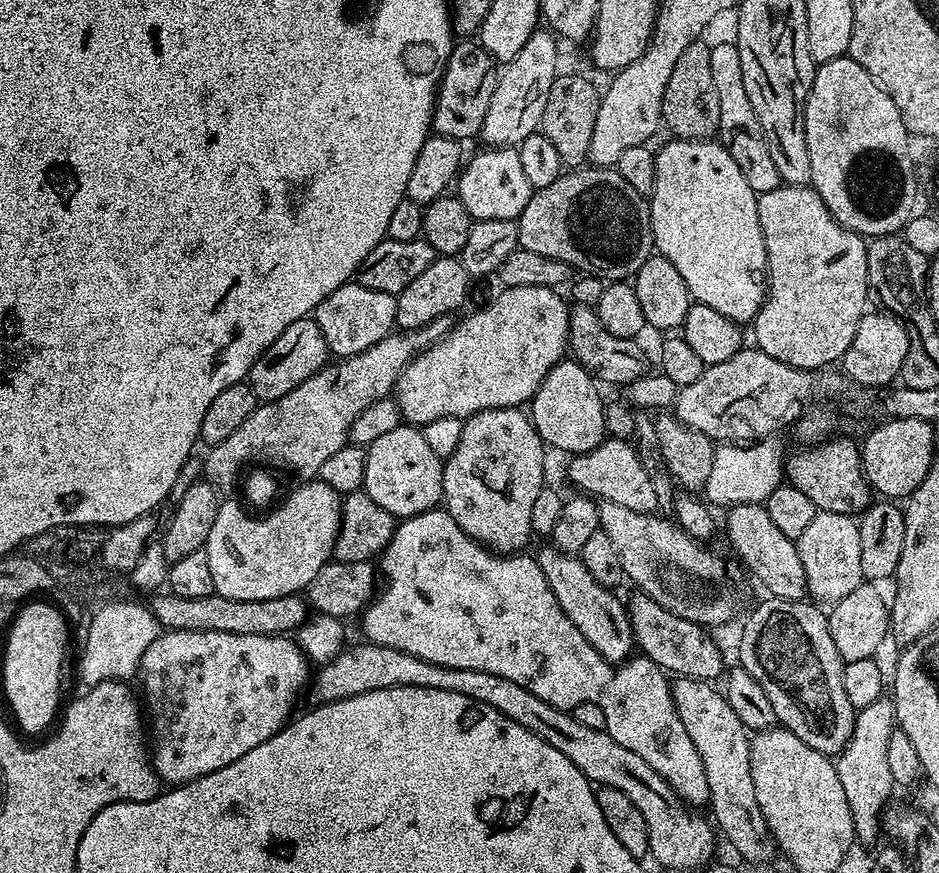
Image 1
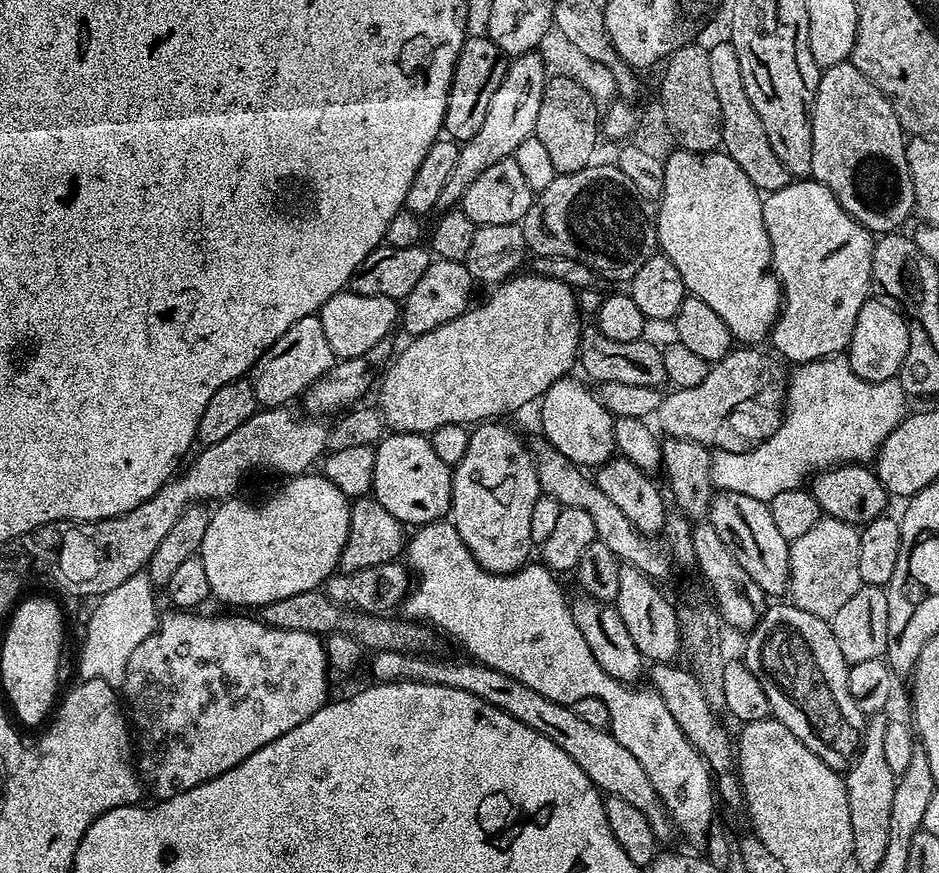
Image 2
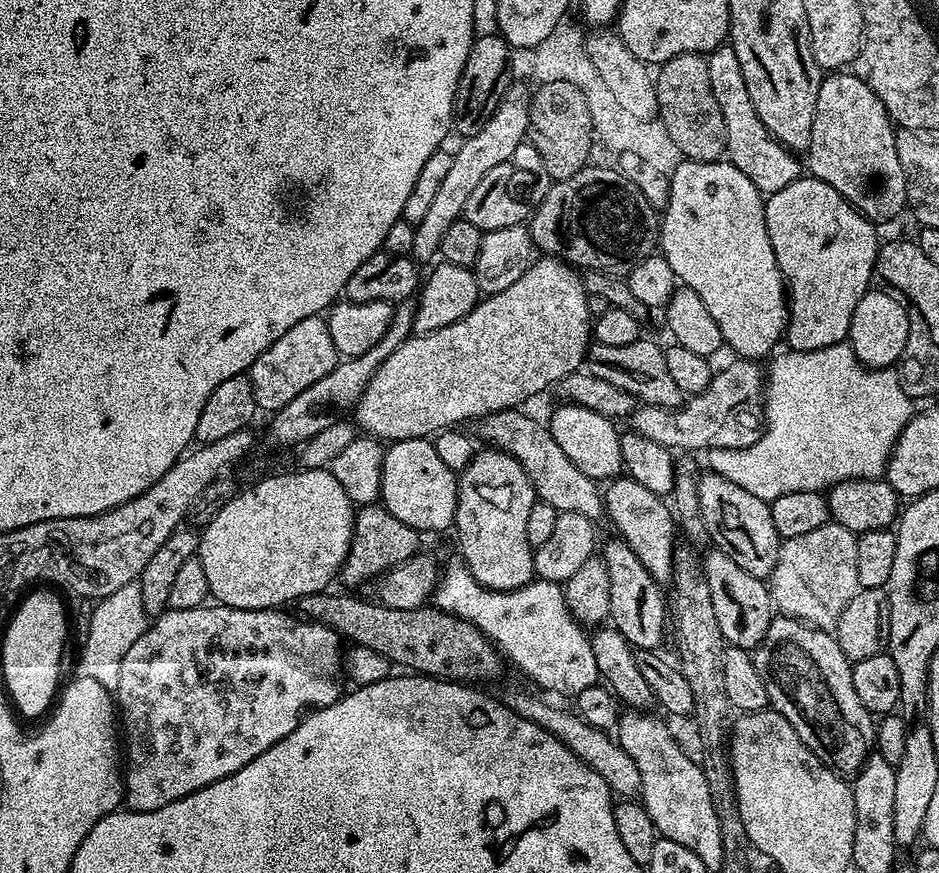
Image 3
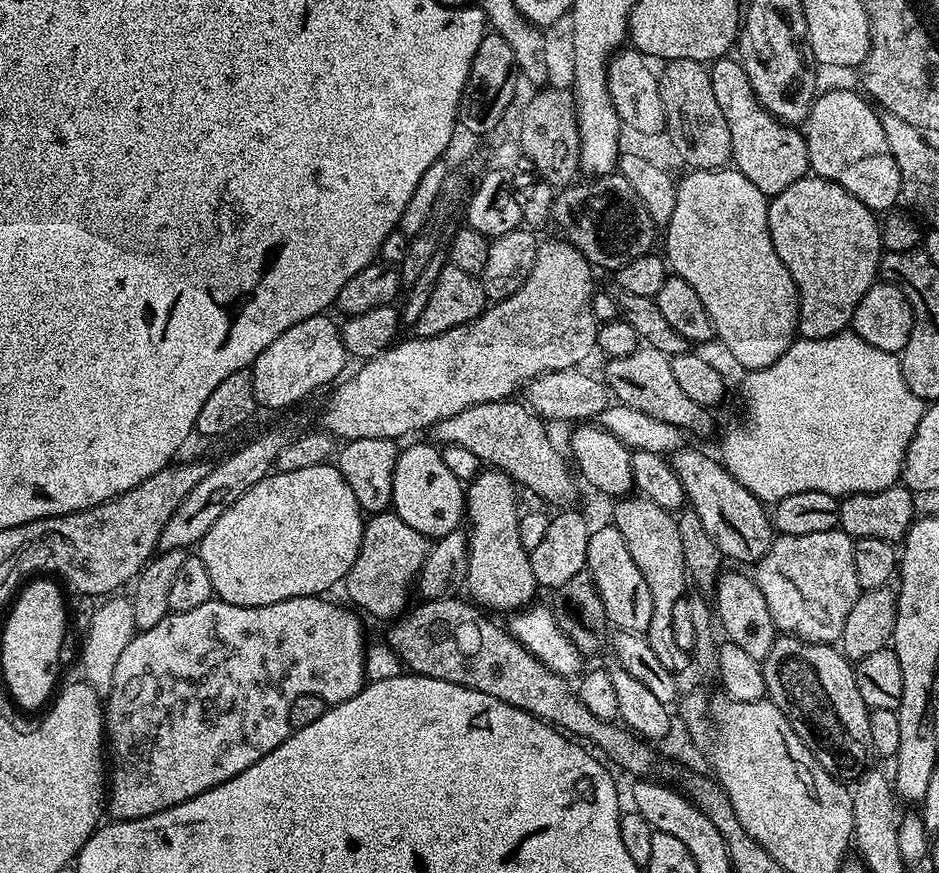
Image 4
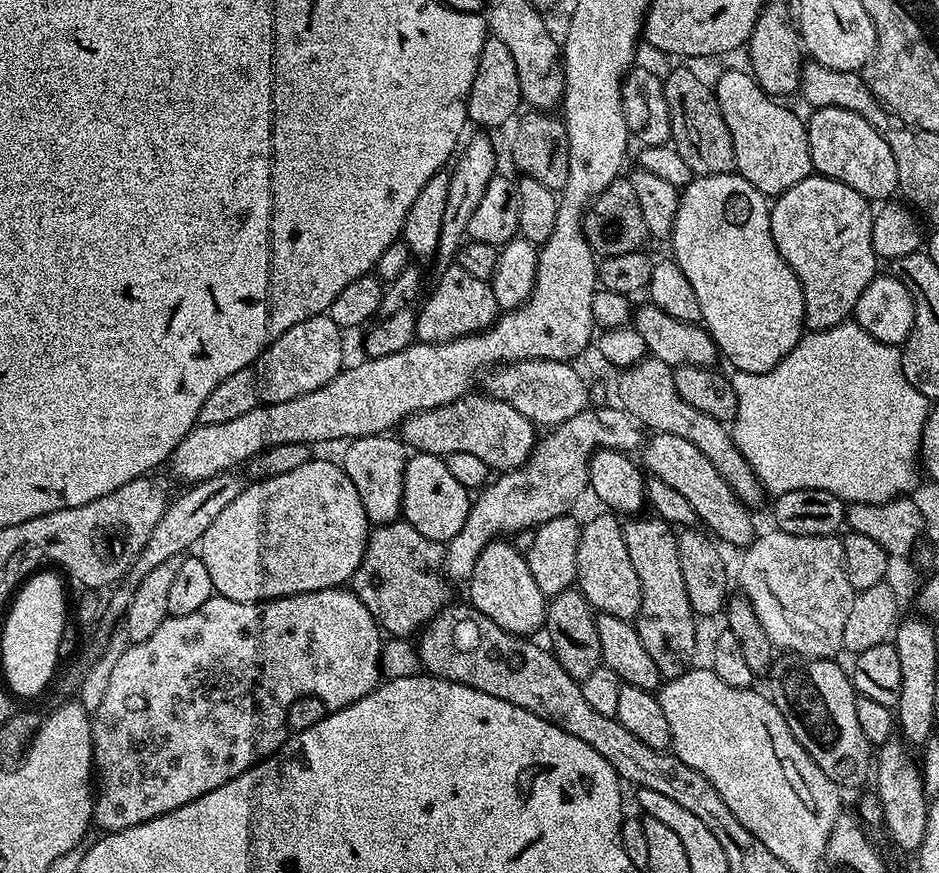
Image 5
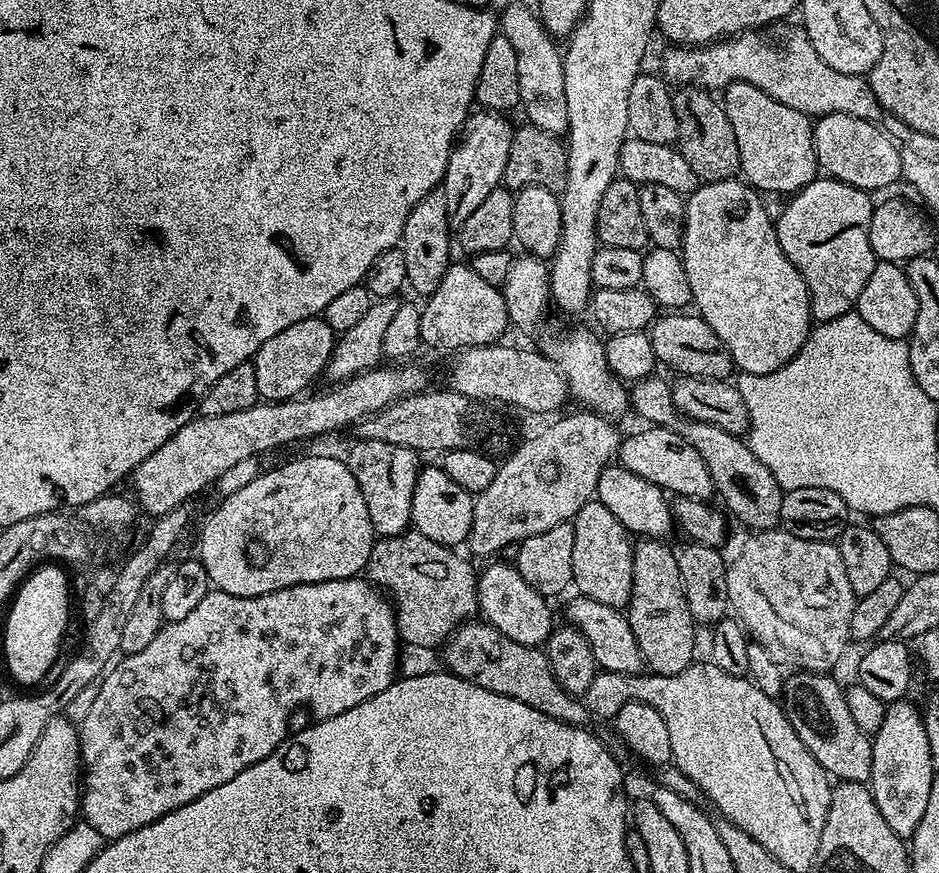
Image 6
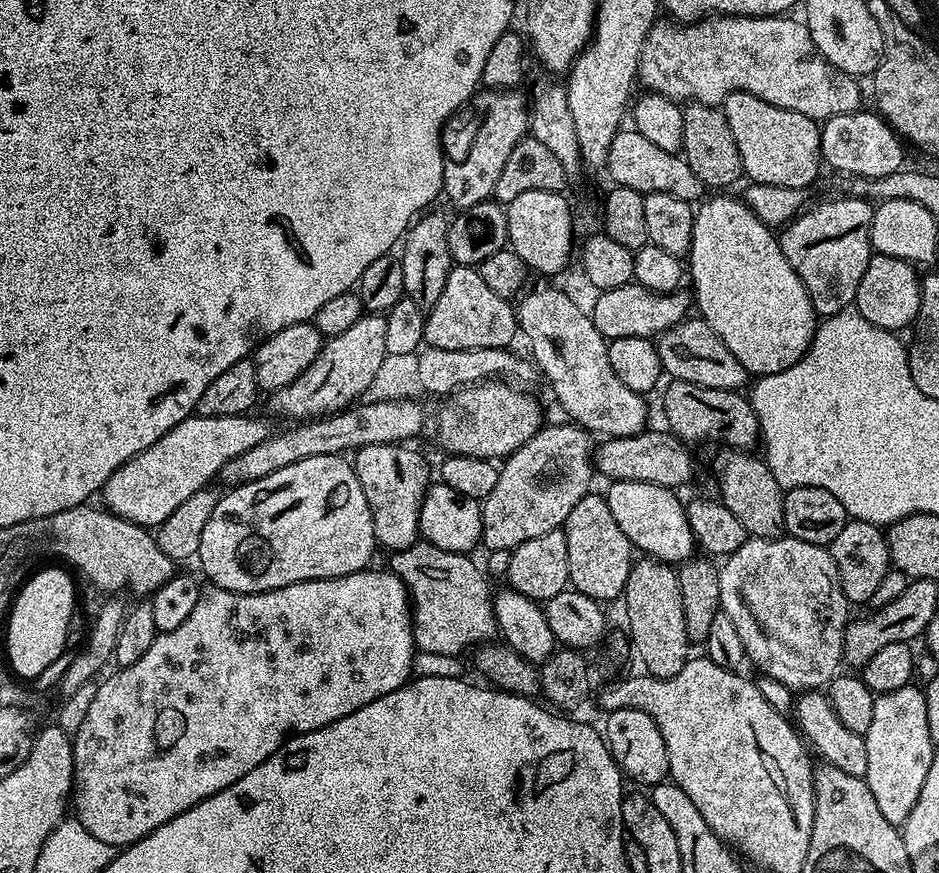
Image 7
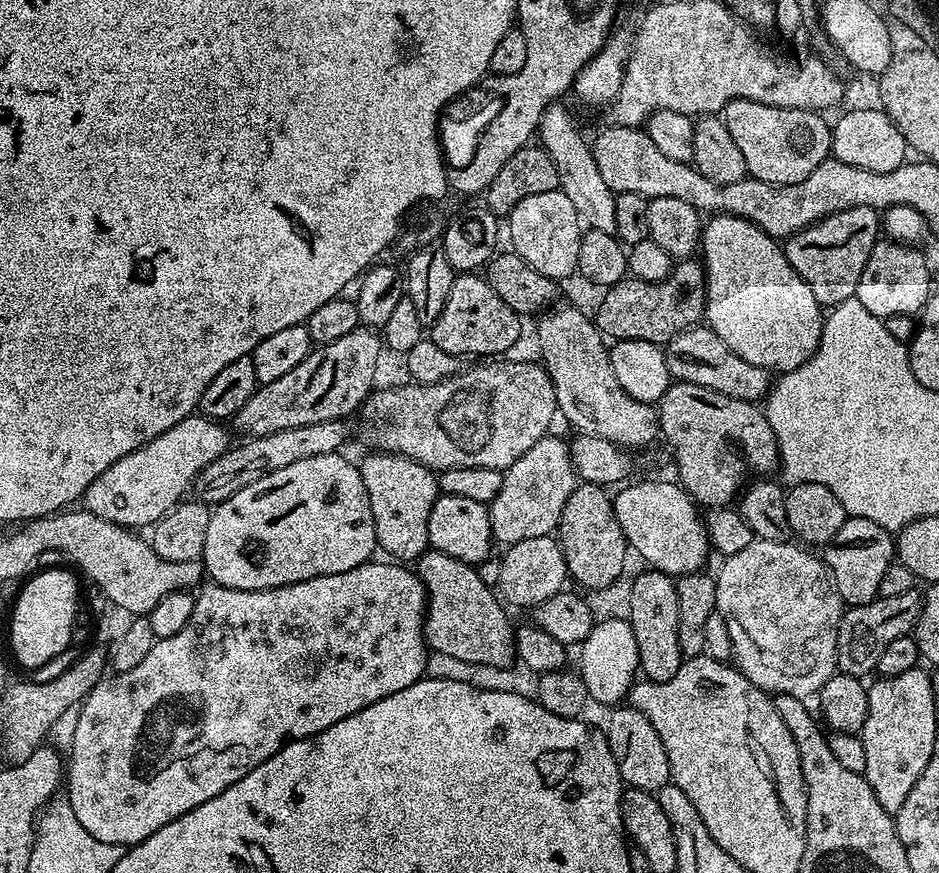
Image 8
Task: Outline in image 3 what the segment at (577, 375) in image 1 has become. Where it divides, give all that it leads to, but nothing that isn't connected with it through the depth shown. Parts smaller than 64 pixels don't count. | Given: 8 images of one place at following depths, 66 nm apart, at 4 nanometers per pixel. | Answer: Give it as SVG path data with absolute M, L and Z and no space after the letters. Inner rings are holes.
M567 402L559 405L546 420L548 428L554 434L554 442L562 446L562 454L586 474L586 478L597 482L607 482L621 475L622 446L620 445L621 429L613 421L607 420L602 414L594 414L594 410L583 408Z

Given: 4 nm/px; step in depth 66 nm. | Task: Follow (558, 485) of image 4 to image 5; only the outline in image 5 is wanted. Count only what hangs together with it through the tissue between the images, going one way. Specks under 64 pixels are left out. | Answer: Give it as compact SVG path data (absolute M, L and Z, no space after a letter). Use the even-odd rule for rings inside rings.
M487 394L476 395L460 396L446 406L422 410L407 416L398 428L403 443L409 449L431 456L474 454L482 458L482 462L486 462L490 470L500 474L513 472L515 468L522 467L536 446L537 425L518 414L518 410L514 410L514 406L506 402L495 400Z

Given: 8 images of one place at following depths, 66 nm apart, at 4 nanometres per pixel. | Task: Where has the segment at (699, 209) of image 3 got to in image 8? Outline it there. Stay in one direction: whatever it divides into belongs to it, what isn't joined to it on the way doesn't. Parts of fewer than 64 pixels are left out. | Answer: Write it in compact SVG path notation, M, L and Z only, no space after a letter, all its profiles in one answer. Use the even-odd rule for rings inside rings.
M716 214L709 220L712 221L709 224L707 221L702 228L702 253L704 252L702 263L704 266L704 278L708 281L708 293L704 303L707 327L712 328L714 334L718 334L718 338L722 338L722 342L726 342L726 346L730 346L730 350L734 350L734 354L738 354L738 358L746 358L746 362L754 362L754 366L767 368L769 373L783 374L802 366L802 362L806 362L818 350L818 342L822 338L822 330L824 329L826 312L818 302L818 298L814 298L814 290L810 290L810 286L806 286L806 282L797 274L794 266L790 266L790 262L786 258L783 247L778 243L777 237L766 235L758 226L746 222L740 216L721 216Z

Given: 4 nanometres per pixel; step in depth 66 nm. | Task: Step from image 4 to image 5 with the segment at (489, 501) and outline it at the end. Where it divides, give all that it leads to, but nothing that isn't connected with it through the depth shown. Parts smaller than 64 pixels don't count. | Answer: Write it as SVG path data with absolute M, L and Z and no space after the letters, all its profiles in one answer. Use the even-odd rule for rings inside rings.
M497 538L480 551L472 567L472 577L466 581L469 596L467 599L472 607L486 614L490 622L498 622L502 630L513 632L515 636L528 638L536 634L532 632L538 631L539 628L541 631L545 627L548 600L542 594L542 590L538 590L538 582L534 582L534 574L530 574L527 555L521 549L519 552L514 545L507 544L506 541L507 539Z

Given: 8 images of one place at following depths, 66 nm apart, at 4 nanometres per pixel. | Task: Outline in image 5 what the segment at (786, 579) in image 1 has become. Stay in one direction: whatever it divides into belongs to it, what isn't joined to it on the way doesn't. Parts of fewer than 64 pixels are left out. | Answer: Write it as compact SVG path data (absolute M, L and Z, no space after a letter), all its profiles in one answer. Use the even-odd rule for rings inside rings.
M657 432L649 437L638 452L638 460L643 471L649 477L674 486L674 490L678 490L678 494L682 494L682 498L686 498L686 502L694 506L697 519L702 524L704 522L703 527L717 541L725 540L726 543L733 544L737 550L747 548L758 532L755 522L752 521L753 513L747 504L738 499L734 490L726 486L722 474L714 470L714 462L710 462L710 458L706 458L706 454L698 450L698 446L686 442L686 438L678 438L678 434Z

